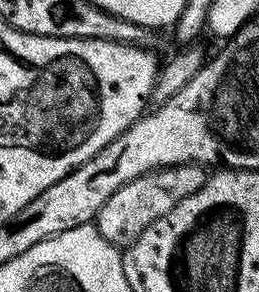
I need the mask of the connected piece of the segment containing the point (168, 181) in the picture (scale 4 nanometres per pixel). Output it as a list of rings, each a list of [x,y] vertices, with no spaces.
[[[194,163],[156,169],[139,175],[139,179],[131,179],[131,183],[123,183],[123,187],[119,187],[119,191],[115,191],[115,195],[111,195],[111,199],[107,199],[97,213],[95,224],[99,235],[118,247],[129,246],[132,241],[139,239],[139,235],[143,235],[143,231],[147,231],[147,227],[151,227],[151,223],[155,223],[155,219],[163,219],[167,211],[183,203],[183,199],[195,195],[206,180],[206,166]]]

